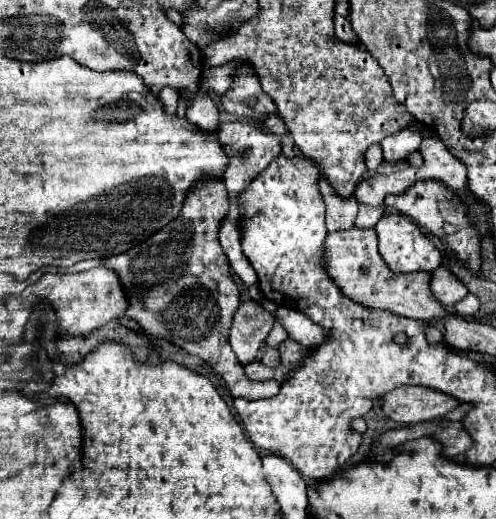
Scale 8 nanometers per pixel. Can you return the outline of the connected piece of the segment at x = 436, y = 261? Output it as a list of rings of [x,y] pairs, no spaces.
[[[391,214],[391,216],[383,216],[377,226],[377,240],[379,240],[379,254],[383,258],[383,262],[387,262],[387,266],[397,272],[397,274],[407,274],[407,272],[433,272],[443,264],[443,254],[439,248],[435,248],[435,244],[431,242],[431,238],[427,234],[421,232],[421,228],[409,220],[403,214]]]

